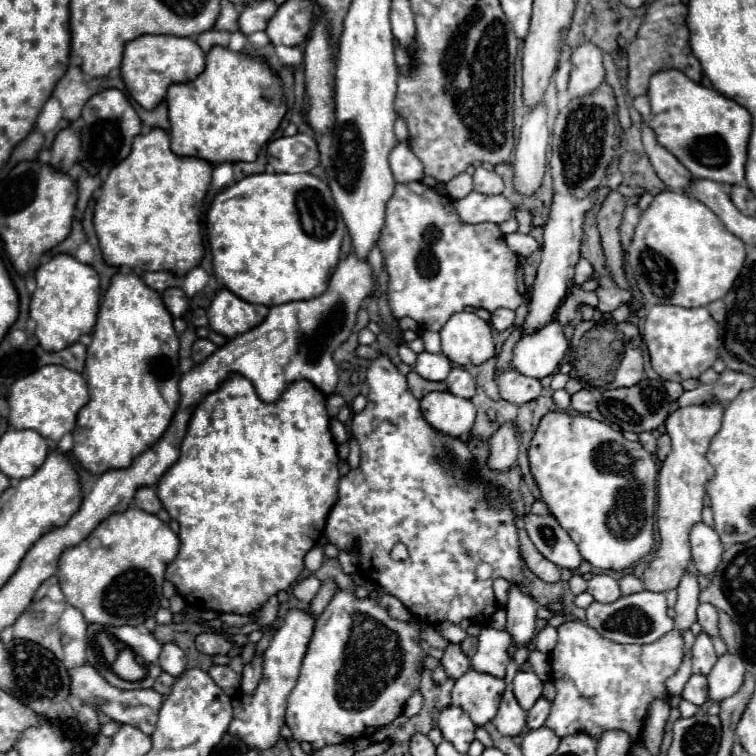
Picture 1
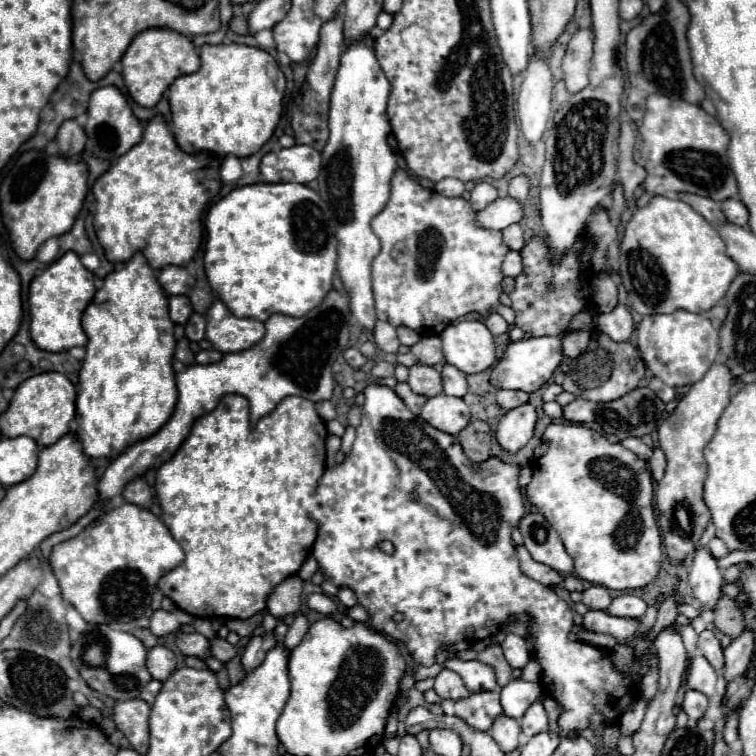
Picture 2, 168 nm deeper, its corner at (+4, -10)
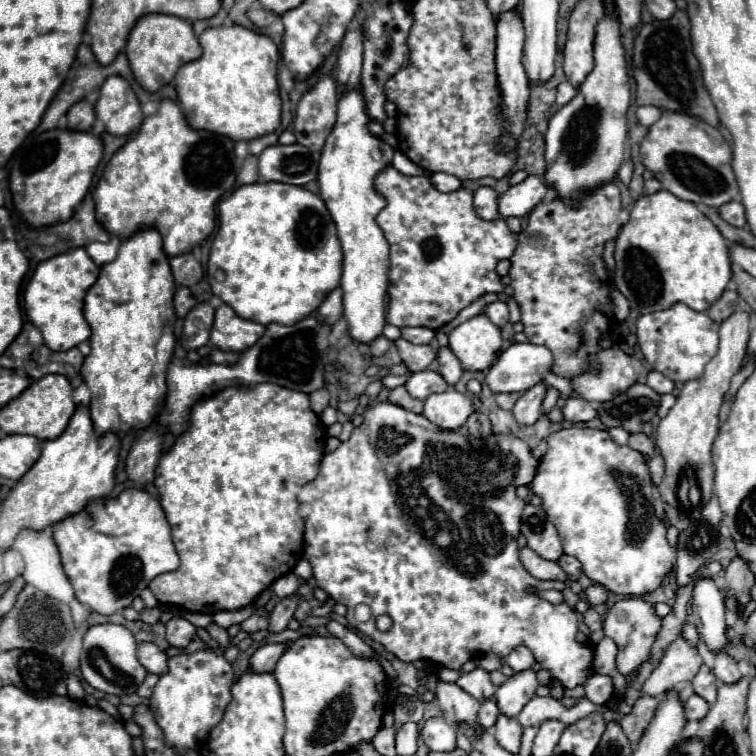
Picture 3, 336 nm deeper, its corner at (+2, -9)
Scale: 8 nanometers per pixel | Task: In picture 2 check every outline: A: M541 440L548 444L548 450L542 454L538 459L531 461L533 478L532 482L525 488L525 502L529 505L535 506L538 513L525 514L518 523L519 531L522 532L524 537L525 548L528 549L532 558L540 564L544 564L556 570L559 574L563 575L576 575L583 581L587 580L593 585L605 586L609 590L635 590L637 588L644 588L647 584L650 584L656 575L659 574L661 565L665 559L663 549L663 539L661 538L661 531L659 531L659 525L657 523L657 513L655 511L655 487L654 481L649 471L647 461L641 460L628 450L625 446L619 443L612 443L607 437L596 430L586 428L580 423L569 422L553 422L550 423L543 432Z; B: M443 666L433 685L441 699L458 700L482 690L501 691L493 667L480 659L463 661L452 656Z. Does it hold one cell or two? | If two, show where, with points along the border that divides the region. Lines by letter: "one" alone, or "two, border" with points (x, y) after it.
A: two, border (538, 513), (555, 529), (565, 551), (573, 560), (575, 574)
B: two, border (444, 668), (453, 669), (470, 692)

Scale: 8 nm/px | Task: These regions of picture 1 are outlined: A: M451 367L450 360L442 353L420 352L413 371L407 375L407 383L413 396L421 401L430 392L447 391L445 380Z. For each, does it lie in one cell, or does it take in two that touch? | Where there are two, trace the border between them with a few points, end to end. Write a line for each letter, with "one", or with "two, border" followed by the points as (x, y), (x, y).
A: two, border (413, 371), (416, 371), (426, 379), (444, 381)

